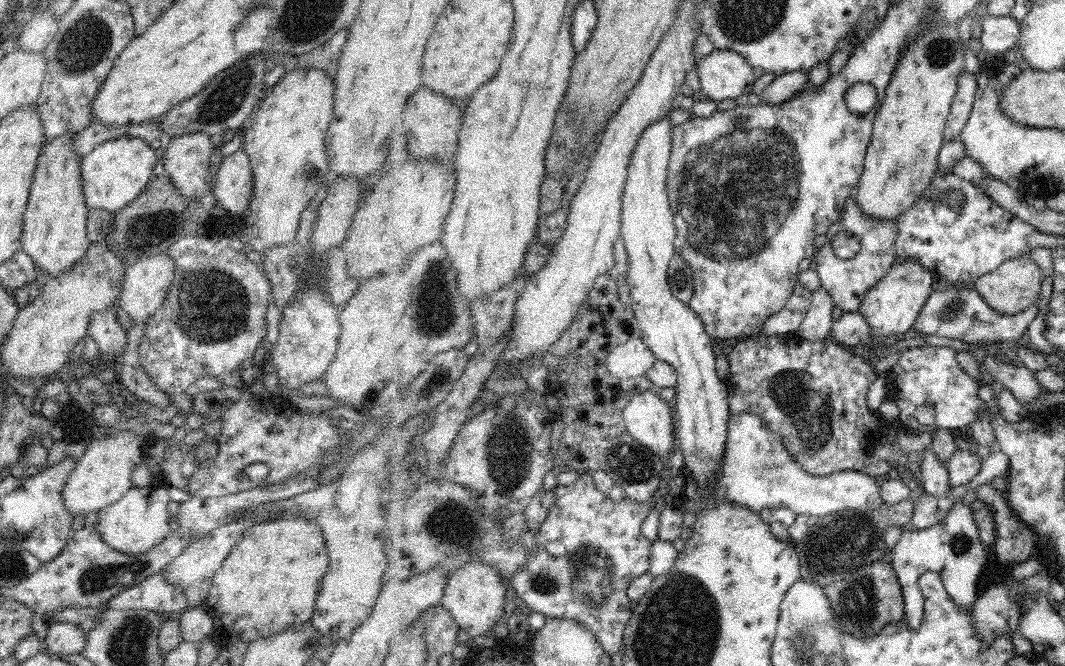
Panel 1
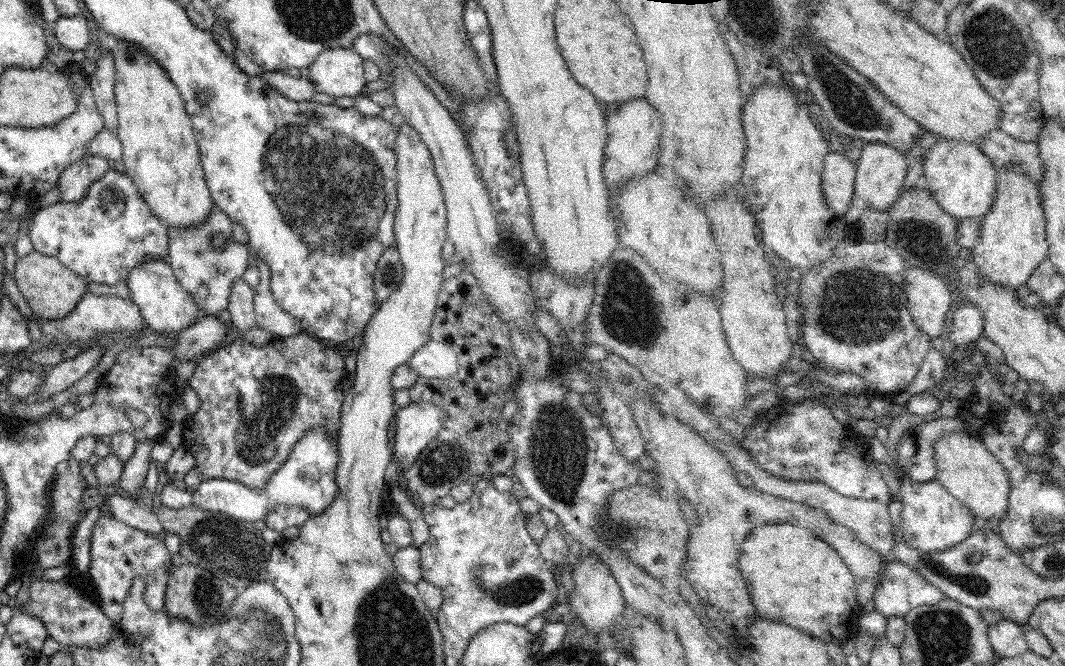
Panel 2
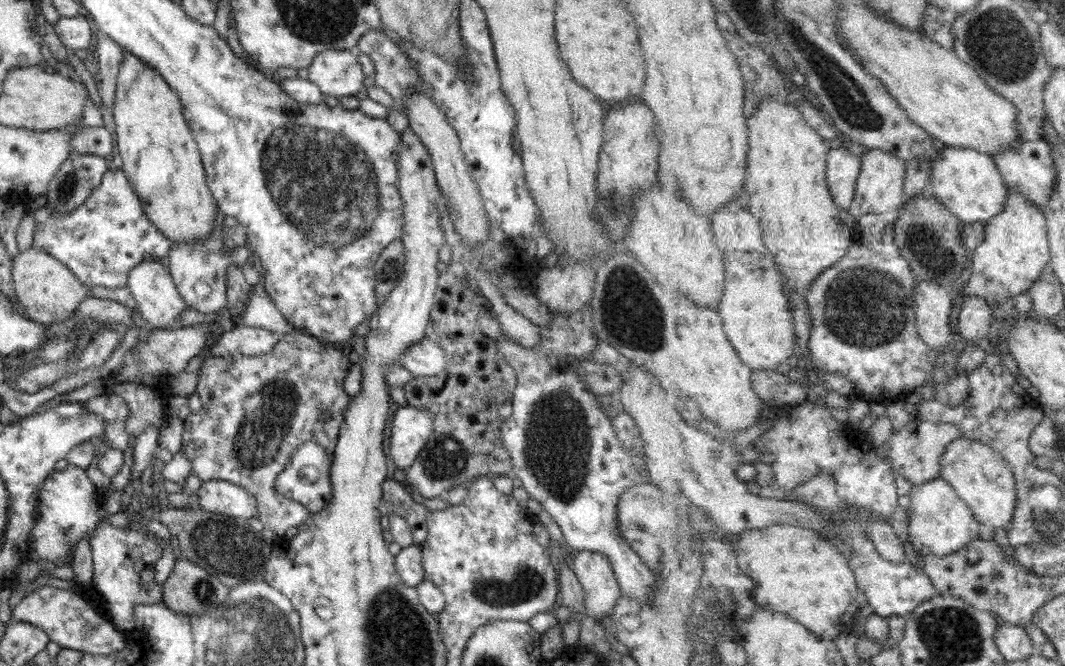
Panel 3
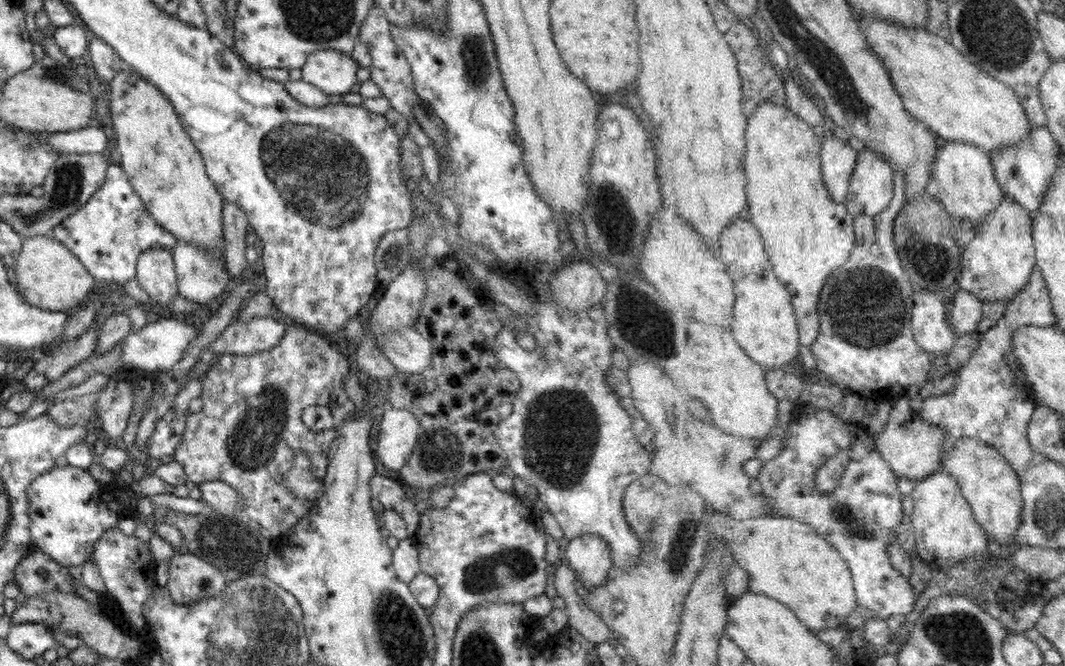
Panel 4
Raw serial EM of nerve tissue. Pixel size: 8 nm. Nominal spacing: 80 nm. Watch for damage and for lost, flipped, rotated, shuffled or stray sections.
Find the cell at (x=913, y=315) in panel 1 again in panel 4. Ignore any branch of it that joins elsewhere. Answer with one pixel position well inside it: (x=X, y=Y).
(x=154, y=271)

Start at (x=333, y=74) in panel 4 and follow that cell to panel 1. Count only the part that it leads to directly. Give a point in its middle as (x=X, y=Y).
(x=723, y=75)

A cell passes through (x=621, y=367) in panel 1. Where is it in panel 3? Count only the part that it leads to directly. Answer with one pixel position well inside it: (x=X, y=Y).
(x=424, y=359)

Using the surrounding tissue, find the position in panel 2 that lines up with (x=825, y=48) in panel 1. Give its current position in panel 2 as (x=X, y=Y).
(x=239, y=46)

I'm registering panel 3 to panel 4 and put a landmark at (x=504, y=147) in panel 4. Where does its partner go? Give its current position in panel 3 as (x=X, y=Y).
(x=506, y=151)

